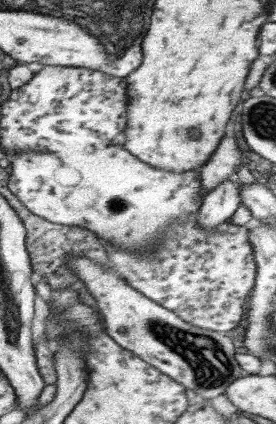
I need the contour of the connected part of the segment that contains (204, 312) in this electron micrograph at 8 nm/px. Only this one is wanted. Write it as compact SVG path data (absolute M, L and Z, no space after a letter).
M197 213L189 215L183 223L173 223L163 235L163 243L155 255L135 257L133 253L109 245L105 245L105 251L113 253L113 267L117 273L147 299L173 311L195 327L229 333L239 325L257 277L255 255L247 237L251 223L239 227L227 221L213 233L207 233L195 225L195 219Z

